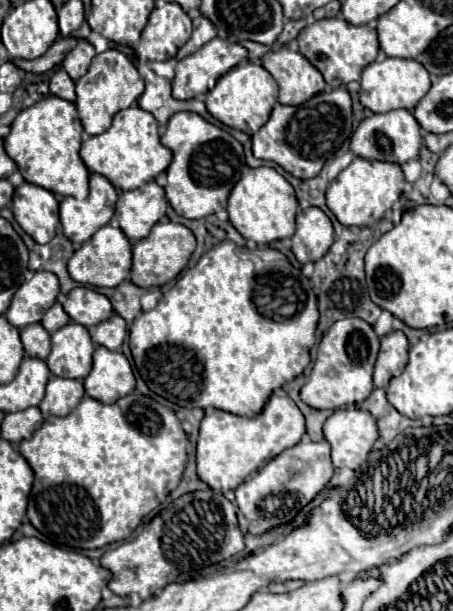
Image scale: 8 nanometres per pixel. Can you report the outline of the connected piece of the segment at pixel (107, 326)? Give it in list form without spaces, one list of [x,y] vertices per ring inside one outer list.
[[[115,313],[111,319],[107,319],[101,325],[95,325],[93,329],[89,329],[89,333],[91,333],[91,339],[93,339],[95,345],[103,345],[107,349],[119,351],[123,339],[125,339],[125,329],[127,329],[125,319]]]

